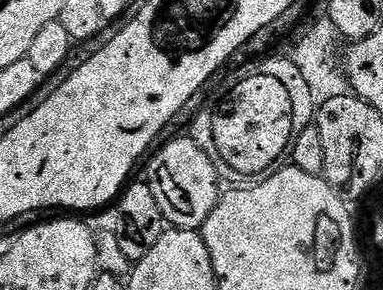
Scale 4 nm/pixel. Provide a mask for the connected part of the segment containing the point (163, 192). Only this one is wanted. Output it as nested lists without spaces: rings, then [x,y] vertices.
[[[189,136],[167,143],[157,155],[155,154],[148,159],[150,162],[147,181],[151,192],[155,192],[155,200],[159,200],[159,208],[166,223],[178,230],[200,231],[207,216],[215,212],[217,202],[223,193],[217,169],[213,167],[211,160],[207,160],[203,148],[194,144]]]

